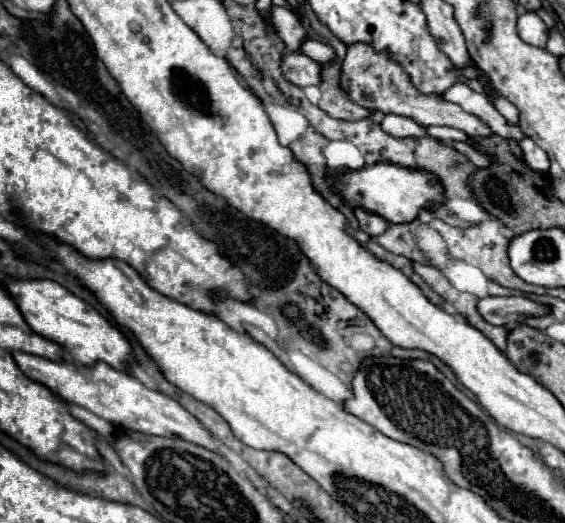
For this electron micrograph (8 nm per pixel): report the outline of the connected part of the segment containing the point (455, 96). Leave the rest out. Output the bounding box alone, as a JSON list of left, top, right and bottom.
[443,80,525,142]

